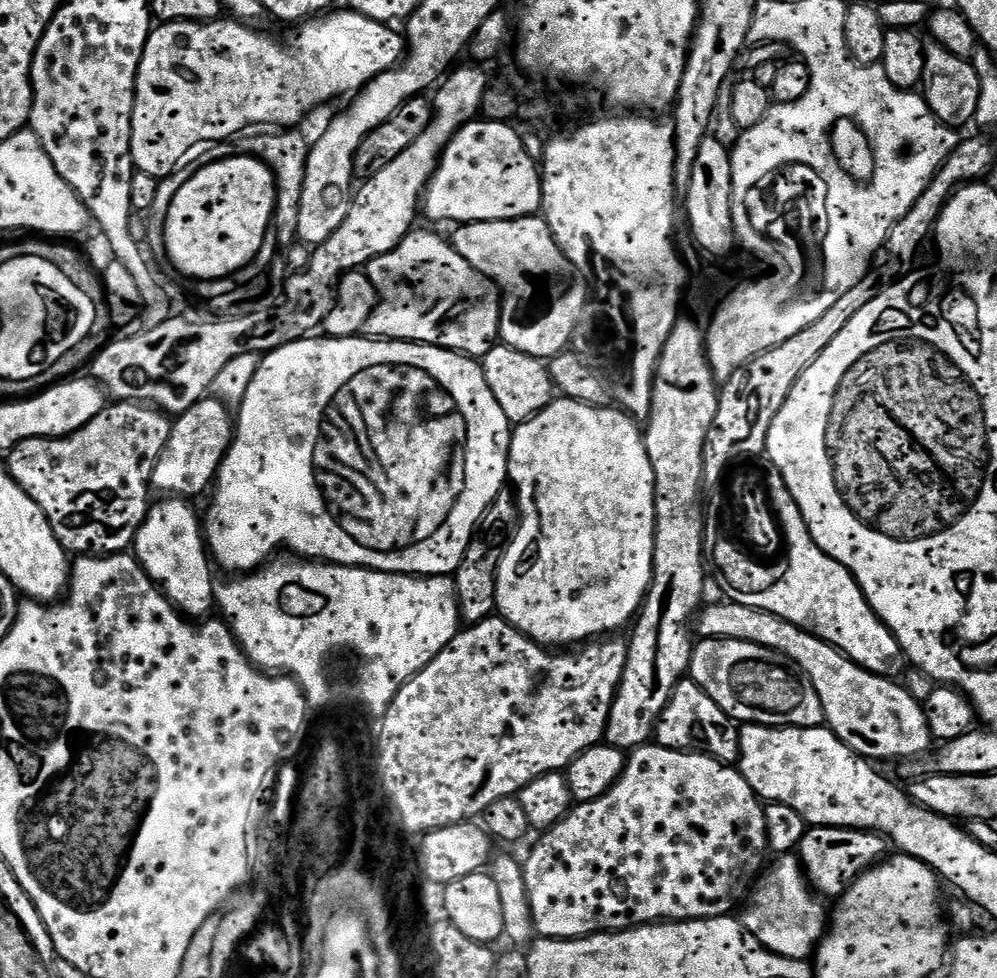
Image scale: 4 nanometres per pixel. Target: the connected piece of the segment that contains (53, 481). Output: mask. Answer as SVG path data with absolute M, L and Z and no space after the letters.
M112 402L105 406L97 416L90 418L90 422L86 422L86 426L82 426L74 434L59 436L56 440L27 440L16 445L11 452L7 453L6 463L10 474L14 478L14 482L18 482L18 486L22 486L22 490L26 490L26 494L30 498L34 498L34 502L38 502L38 506L42 506L42 514L46 514L54 534L65 552L69 554L91 554L93 556L124 554L133 547L138 530L142 526L144 519L148 517L150 507L148 492L150 493L152 488L154 466L170 438L171 429L172 420L165 413L161 412L159 408L135 402Z

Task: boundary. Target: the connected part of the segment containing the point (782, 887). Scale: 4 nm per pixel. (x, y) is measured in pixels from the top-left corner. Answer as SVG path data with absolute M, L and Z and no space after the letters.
M783 853L776 860L776 864L771 865L753 885L748 903L742 910L742 923L761 945L772 952L795 960L807 959L816 950L828 928L820 904L822 902L811 890L803 863L795 853Z

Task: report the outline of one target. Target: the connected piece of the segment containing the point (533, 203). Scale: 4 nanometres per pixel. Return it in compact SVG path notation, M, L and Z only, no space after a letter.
M477 118L464 124L440 156L440 165L424 189L422 212L432 220L453 220L463 226L478 222L506 222L541 211L542 172L530 158L524 136L502 120Z

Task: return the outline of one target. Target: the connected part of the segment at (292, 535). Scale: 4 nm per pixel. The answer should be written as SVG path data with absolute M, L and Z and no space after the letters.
M305 338L295 340L281 348L267 353L261 359L258 366L258 374L254 374L254 382L250 382L250 390L246 390L246 398L240 403L238 415L234 420L234 435L228 452L224 455L224 461L220 464L220 471L216 474L214 487L211 489L212 505L208 508L208 520L203 525L202 531L206 537L206 548L214 557L215 563L224 568L229 568L232 574L251 574L264 567L277 555L280 547L289 548L300 558L307 558L312 562L327 562L329 564L344 564L348 568L373 568L375 572L398 572L401 576L452 576L458 570L462 558L473 539L489 508L500 498L505 491L508 480L508 451L514 425L512 421L502 414L502 406L498 406L498 398L494 398L494 390L486 382L481 361L471 356L463 356L460 352L452 352L448 348L439 348L433 344L412 344L408 340L385 340L383 338L349 338L337 340L335 338Z

